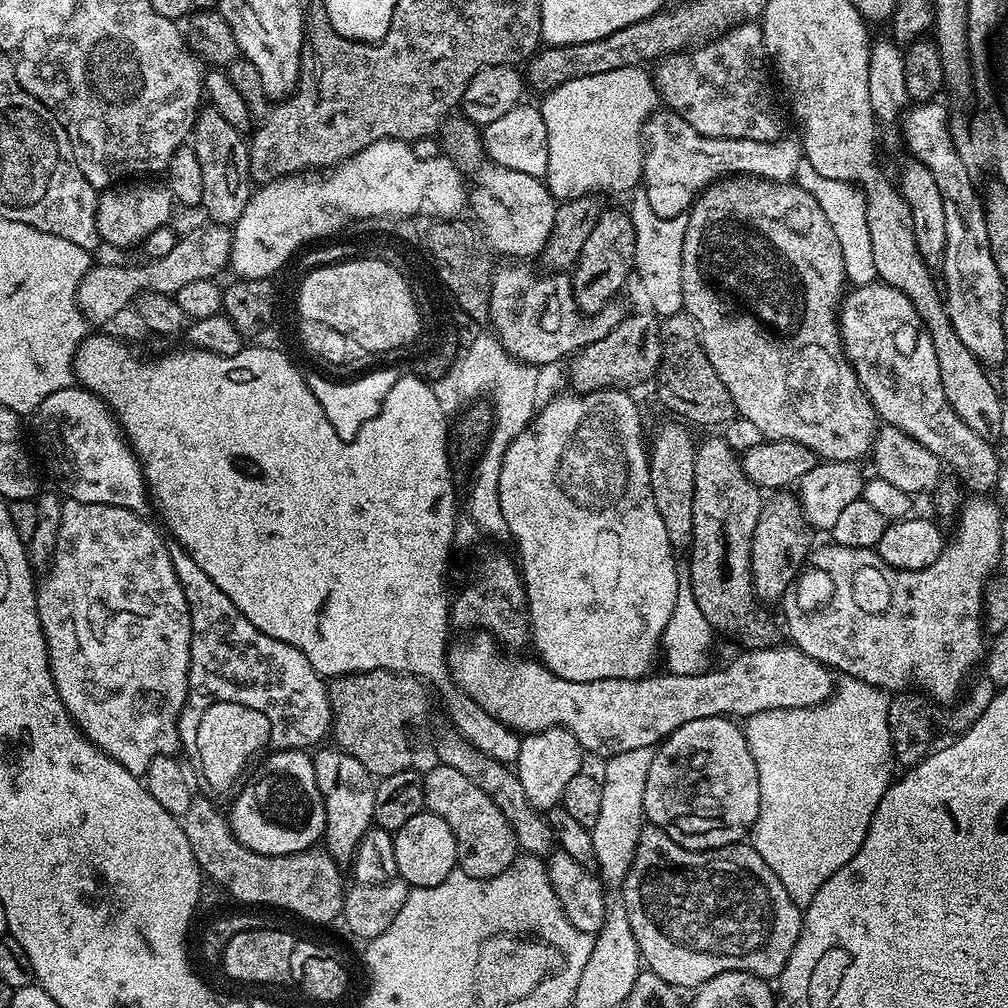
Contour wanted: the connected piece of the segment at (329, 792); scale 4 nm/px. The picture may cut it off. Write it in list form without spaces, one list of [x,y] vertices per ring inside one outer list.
[[[335,746],[324,747],[319,747],[310,760],[310,771],[314,778],[318,778],[318,790],[324,795],[326,826],[322,840],[326,845],[326,851],[336,859],[336,863],[348,866],[356,857],[362,838],[369,828],[373,827],[377,781],[366,770],[366,766],[358,762],[358,758]]]

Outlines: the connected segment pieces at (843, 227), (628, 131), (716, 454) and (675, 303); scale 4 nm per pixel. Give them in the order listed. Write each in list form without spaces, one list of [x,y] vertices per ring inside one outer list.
[[[801,159],[798,170],[794,177],[795,183],[799,184],[802,190],[806,190],[822,206],[826,214],[826,222],[834,230],[838,238],[838,246],[842,246],[842,258],[844,259],[844,275],[849,281],[857,285],[871,284],[877,279],[874,270],[874,250],[870,248],[870,226],[866,222],[866,202],[864,194],[855,184],[849,184],[847,180],[831,180],[822,178],[810,162]]]
[[[643,67],[562,82],[539,101],[548,139],[548,192],[558,202],[600,192],[628,192],[644,175],[644,123],[658,108],[653,77]]]
[[[716,434],[699,441],[694,462],[690,586],[706,622],[710,622],[717,633],[725,632],[741,640],[745,649],[771,648],[777,643],[776,624],[768,617],[764,609],[767,607],[758,603],[752,585],[750,550],[761,507],[761,489],[743,472],[741,457],[724,441],[723,435]]]
[[[643,192],[635,193],[628,213],[634,224],[635,262],[633,269],[649,302],[648,305],[661,317],[683,311],[682,298],[682,242],[685,241],[688,220],[685,215],[661,218],[650,207]]]

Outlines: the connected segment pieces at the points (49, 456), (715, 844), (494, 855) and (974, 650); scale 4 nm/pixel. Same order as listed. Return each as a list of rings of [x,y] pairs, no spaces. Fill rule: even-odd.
[[[73,384],[70,387],[64,387],[62,390],[56,390],[53,394],[41,403],[32,414],[34,419],[34,440],[36,446],[42,456],[42,460],[54,478],[57,491],[65,499],[70,499],[76,502],[86,502],[87,504],[109,504],[110,506],[122,506],[126,510],[138,513],[139,516],[147,517],[150,512],[150,493],[148,491],[148,484],[144,480],[144,471],[140,468],[140,459],[137,458],[136,453],[132,451],[131,444],[128,443],[123,428],[120,426],[119,420],[109,412],[108,407],[104,405],[104,401],[99,400],[93,392],[89,392],[87,389]]]
[[[711,716],[686,722],[655,749],[646,779],[644,815],[649,825],[660,828],[674,842],[695,852],[738,844],[752,832],[758,814],[758,766],[754,766],[743,727],[735,719]]]
[[[437,763],[436,768],[423,773],[424,806],[427,811],[438,814],[454,834],[456,862],[459,871],[474,878],[489,880],[505,872],[518,855],[516,835],[502,810],[462,770]]]
[[[976,494],[968,499],[963,501],[962,507],[959,509],[958,517],[960,516],[960,521],[956,524],[956,533],[950,536],[950,539],[945,543],[940,557],[933,564],[925,568],[895,568],[887,564],[871,548],[851,548],[850,546],[844,546],[835,542],[827,542],[828,544],[822,545],[821,548],[820,545],[813,547],[812,555],[809,556],[808,563],[805,564],[803,572],[796,577],[795,584],[788,589],[788,593],[782,601],[784,616],[788,619],[788,636],[792,639],[789,641],[795,647],[801,648],[807,656],[814,658],[818,663],[827,664],[829,669],[846,676],[861,679],[862,682],[870,683],[871,686],[883,688],[889,694],[908,690],[915,686],[929,701],[937,700],[940,704],[949,703],[948,705],[951,705],[961,695],[962,689],[965,687],[964,679],[967,678],[968,671],[976,663],[977,667],[985,655],[986,624],[982,619],[982,609],[985,607],[984,588],[993,573],[1001,567],[1002,509],[994,501],[988,500],[992,498],[984,494]]]

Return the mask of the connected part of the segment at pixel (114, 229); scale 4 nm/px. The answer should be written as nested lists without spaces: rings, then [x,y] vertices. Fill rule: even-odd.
[[[121,182],[99,193],[96,225],[105,245],[113,244],[116,248],[128,248],[131,244],[139,245],[152,231],[169,223],[174,201],[167,183],[136,183],[140,182]]]

